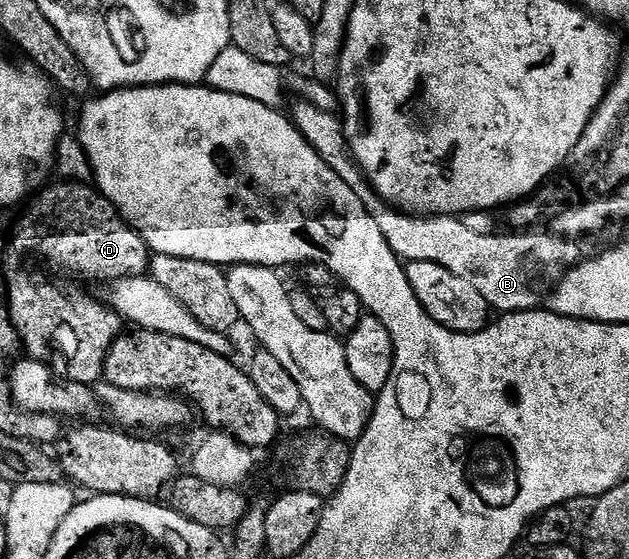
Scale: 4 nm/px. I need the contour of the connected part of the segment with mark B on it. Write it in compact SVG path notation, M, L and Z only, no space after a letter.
M304 100L298 102L295 106L295 114L293 113L295 127L299 129L301 136L305 136L308 144L318 152L321 160L325 160L325 164L329 164L329 168L333 168L333 172L337 172L337 176L341 176L341 180L345 180L345 184L349 184L349 188L353 192L357 192L357 196L365 204L369 216L373 216L373 220L377 220L377 228L381 228L381 232L385 236L385 244L389 244L389 248L393 248L393 252L404 263L424 261L448 269L449 272L453 272L453 276L464 279L467 283L470 283L470 286L477 288L477 291L481 292L492 311L514 314L516 310L536 309L540 305L539 297L543 294L543 281L554 284L568 270L584 261L585 254L583 254L582 248L575 243L578 241L571 236L560 236L555 232L550 232L551 234L535 234L539 232L482 234L481 231L466 226L463 223L466 221L459 216L416 216L414 214L404 214L396 210L395 207L387 205L376 194L375 189L371 187L371 183L367 181L367 177L363 175L363 170L356 164L347 143L347 138L343 134L342 121L332 111L322 111L321 108L317 108Z

